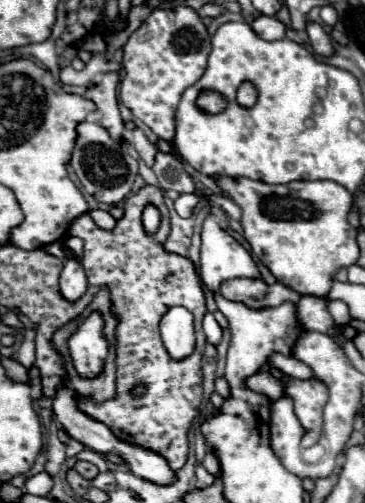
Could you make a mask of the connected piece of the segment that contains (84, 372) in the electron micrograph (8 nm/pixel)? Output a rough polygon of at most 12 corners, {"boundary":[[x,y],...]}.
{"boundary":[[91,312],[67,340],[81,378],[97,378],[109,352],[103,316]]}

